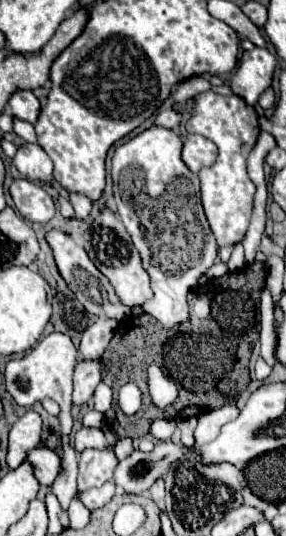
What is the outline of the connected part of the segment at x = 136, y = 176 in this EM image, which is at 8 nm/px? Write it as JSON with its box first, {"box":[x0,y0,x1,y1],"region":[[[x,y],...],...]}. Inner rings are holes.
{"box":[112,126,218,328],"region":[[[152,126],[128,142],[120,144],[112,156],[112,186],[114,198],[118,206],[120,220],[132,236],[132,242],[142,254],[144,268],[150,274],[154,298],[148,300],[142,310],[164,324],[164,328],[172,328],[188,318],[186,294],[196,284],[198,276],[204,274],[218,256],[218,246],[210,226],[206,222],[202,204],[200,204],[200,182],[198,174],[194,174],[182,160],[182,138],[164,126]]]}

